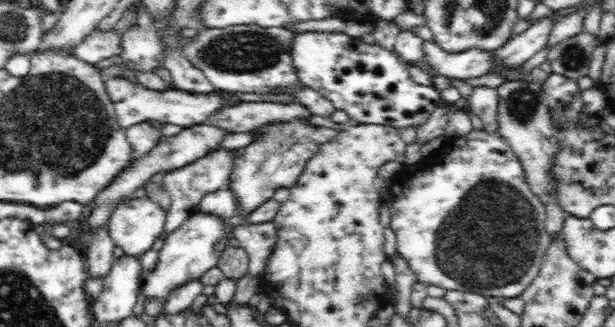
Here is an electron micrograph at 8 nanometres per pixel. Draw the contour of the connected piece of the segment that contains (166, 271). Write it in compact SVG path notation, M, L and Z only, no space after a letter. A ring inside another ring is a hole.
M196 211L190 215L176 230L167 233L156 267L149 272L142 272L140 278L142 293L146 299L162 299L170 292L188 281L199 279L209 268L216 267L224 248L228 246L231 230L224 218L212 213Z

